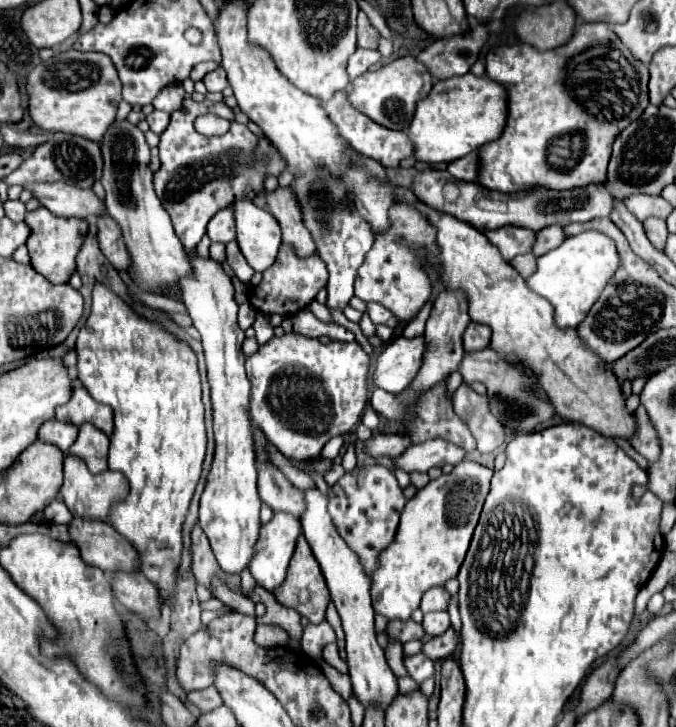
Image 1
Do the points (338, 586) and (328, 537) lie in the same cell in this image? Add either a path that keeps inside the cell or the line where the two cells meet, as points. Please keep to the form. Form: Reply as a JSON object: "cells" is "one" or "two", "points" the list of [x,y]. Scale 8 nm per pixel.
{"cells":"one","points":[[329,562]]}

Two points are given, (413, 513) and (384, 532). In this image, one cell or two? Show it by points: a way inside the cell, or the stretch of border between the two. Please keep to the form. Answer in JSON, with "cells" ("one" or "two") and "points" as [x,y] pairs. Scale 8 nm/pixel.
{"cells":"two","points":[[370,577],[377,567],[380,553],[390,545],[396,536],[400,515],[404,510],[407,500]]}

